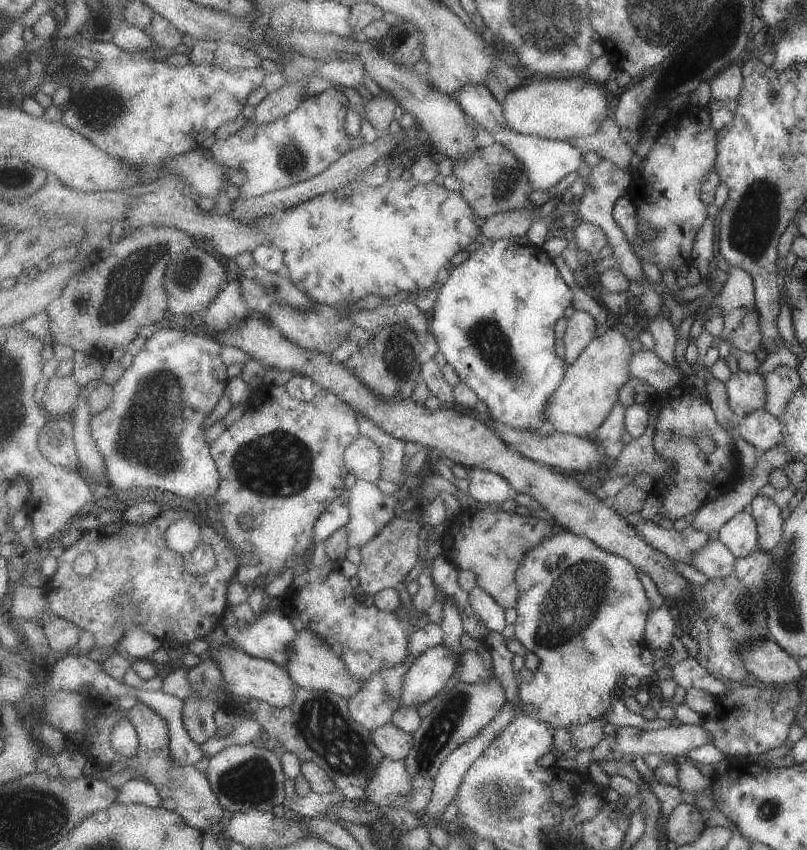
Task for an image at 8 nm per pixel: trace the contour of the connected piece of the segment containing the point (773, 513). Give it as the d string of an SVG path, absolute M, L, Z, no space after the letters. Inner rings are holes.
M760 494L750 504L749 511L758 524L760 548L773 552L784 535L786 512L779 508L775 500Z

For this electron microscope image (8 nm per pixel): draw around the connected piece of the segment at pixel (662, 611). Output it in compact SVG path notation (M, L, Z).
M667 603L655 607L649 615L646 626L646 641L649 642L649 649L654 651L657 648L665 649L673 646L675 640L675 618L676 609Z

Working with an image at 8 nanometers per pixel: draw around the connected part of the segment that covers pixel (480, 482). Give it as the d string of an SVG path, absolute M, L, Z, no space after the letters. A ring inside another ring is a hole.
M471 469L467 477L471 481L468 494L479 502L500 505L513 495L509 481L496 472Z

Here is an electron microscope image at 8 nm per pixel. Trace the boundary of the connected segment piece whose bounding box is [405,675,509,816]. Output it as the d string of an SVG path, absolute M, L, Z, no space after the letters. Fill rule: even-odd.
M491 677L477 684L457 683L446 692L431 714L422 717L422 723L414 732L414 745L406 758L408 771L412 774L414 793L405 806L415 815L423 813L434 793L434 780L441 765L456 748L471 740L484 729L508 704L502 682Z

